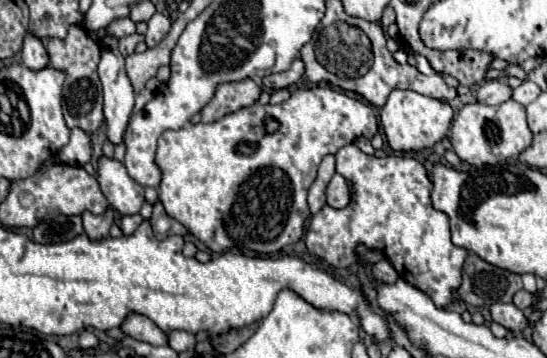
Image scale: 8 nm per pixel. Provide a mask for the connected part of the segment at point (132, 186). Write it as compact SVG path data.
M99 156L99 168L97 168L97 182L101 186L101 192L103 196L107 198L107 202L119 210L121 214L137 214L139 208L143 206L145 202L145 196L143 196L143 186L137 184L129 174L127 174L127 168L123 162L115 160L115 158L107 158L107 156Z

